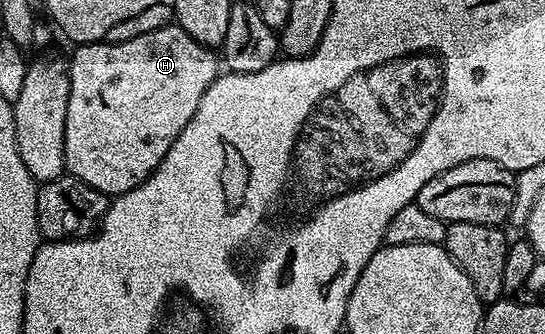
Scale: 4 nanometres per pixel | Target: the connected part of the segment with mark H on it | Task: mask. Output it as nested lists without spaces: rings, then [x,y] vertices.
[[[175,22],[166,24],[161,30],[152,30],[149,34],[141,34],[141,38],[133,38],[129,42],[80,44],[74,50],[76,52],[69,56],[71,85],[68,94],[68,113],[65,114],[64,162],[66,171],[81,182],[93,186],[93,190],[104,192],[109,198],[123,196],[129,190],[144,184],[159,169],[159,164],[165,158],[165,154],[169,154],[169,146],[173,146],[173,142],[177,142],[177,134],[181,134],[181,130],[185,130],[185,126],[189,126],[189,118],[193,118],[193,114],[197,114],[197,106],[201,106],[201,98],[205,94],[205,90],[209,90],[209,86],[215,81],[216,76],[220,75],[220,57],[212,49],[189,38],[189,34],[185,34],[185,30]]]

